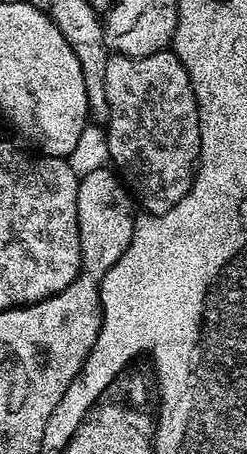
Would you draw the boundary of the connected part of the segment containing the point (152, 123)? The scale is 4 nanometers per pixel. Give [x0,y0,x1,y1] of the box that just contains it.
[107,50,201,215]

